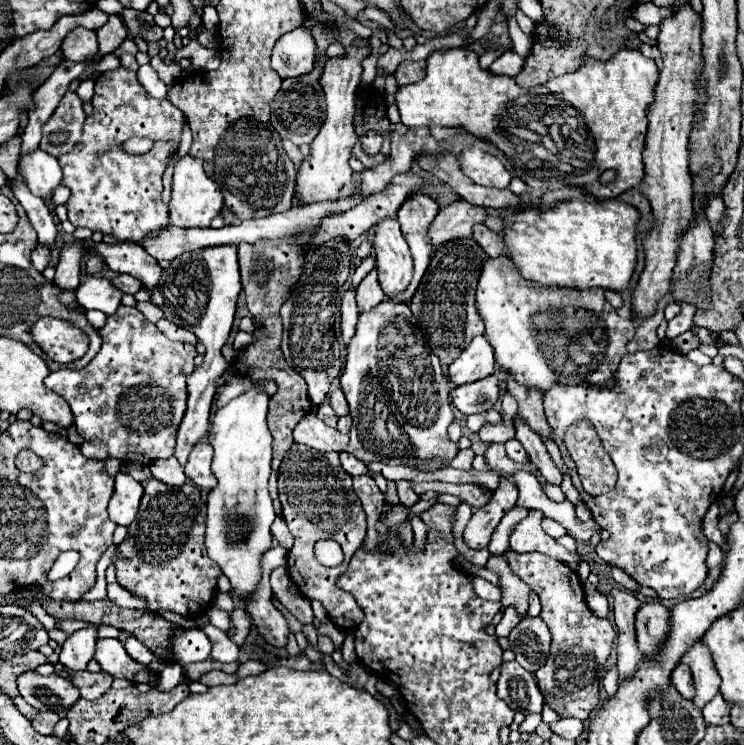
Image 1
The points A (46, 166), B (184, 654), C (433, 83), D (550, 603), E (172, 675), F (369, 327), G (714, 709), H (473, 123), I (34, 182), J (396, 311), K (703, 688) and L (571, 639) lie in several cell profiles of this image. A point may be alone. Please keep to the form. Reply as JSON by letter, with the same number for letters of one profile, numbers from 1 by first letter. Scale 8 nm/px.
{"A":1,"B":2,"C":3,"D":4,"E":5,"F":6,"G":7,"H":3,"I":1,"J":6,"K":8,"L":4}

